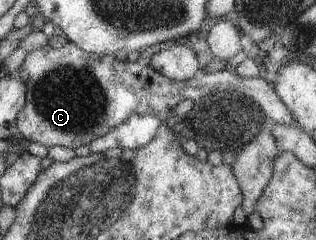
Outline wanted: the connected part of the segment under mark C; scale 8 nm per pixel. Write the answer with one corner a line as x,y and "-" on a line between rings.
68,42
61,48
52,48
49,45
42,46
26,54
26,58
18,70
18,78
25,80
26,100
25,107
22,108
17,117
17,131
30,142
38,142
50,148
57,145
77,149
84,145
90,145
95,139
108,134
114,128
125,123
130,116
156,114
161,120
170,117
170,110
178,106
182,100
198,100
220,90
230,90
230,92
240,92
250,98
254,98
265,112
266,119
270,123
297,127
298,122
295,115
288,110
288,106
278,98
275,88
266,80
260,77
244,78
228,69
214,71
213,73
200,73
188,80
175,81
170,77
158,72
152,65
140,66
137,62
120,62
112,55
100,56
84,52
77,44

